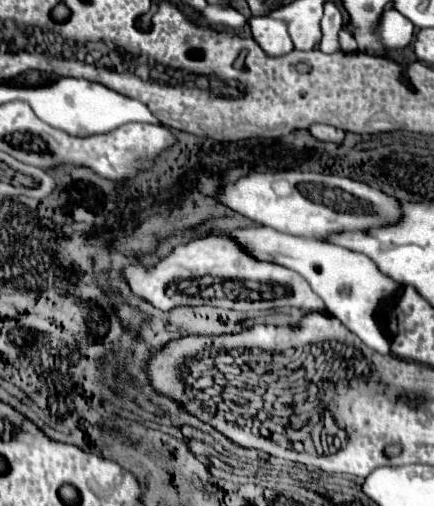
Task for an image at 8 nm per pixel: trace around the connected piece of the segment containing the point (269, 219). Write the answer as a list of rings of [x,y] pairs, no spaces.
[[[279,171],[279,173],[251,173],[235,183],[223,185],[219,201],[233,211],[273,227],[281,233],[325,241],[333,233],[369,231],[377,227],[395,225],[403,211],[401,203],[355,179],[327,173],[303,173],[303,171]]]

